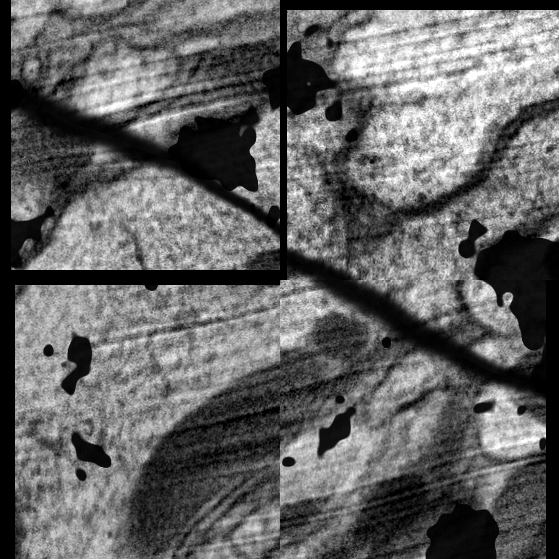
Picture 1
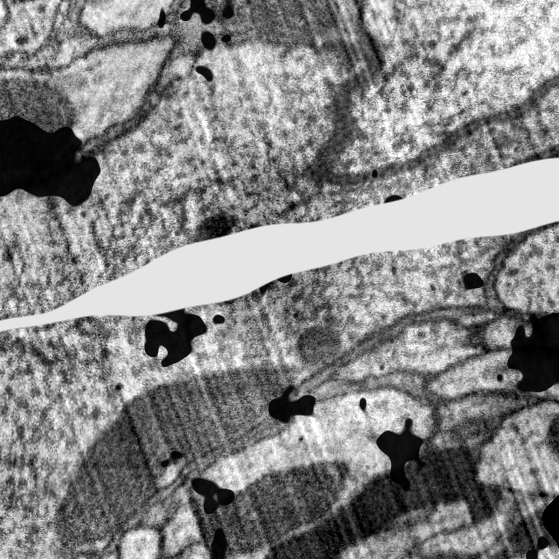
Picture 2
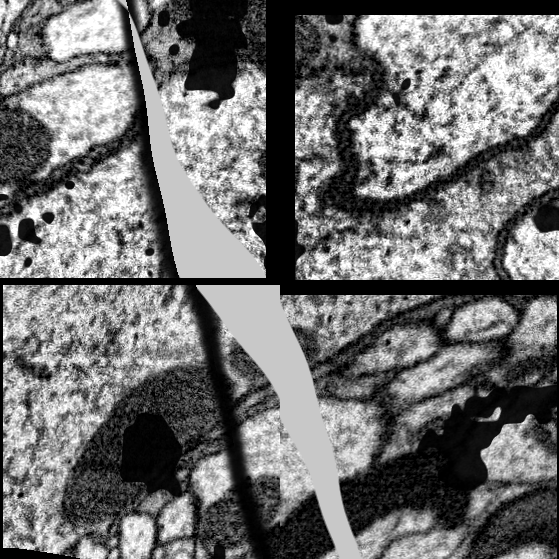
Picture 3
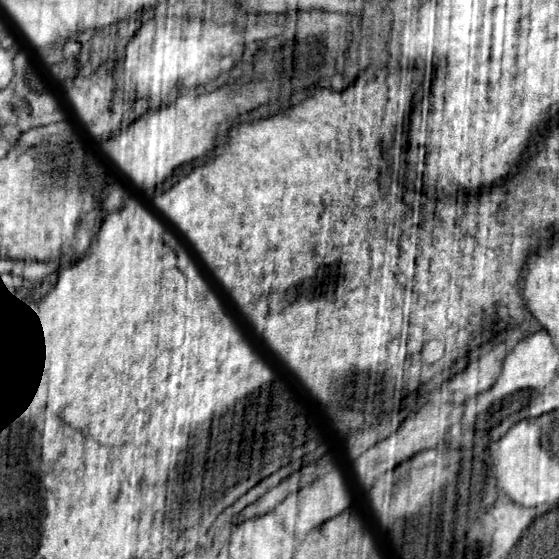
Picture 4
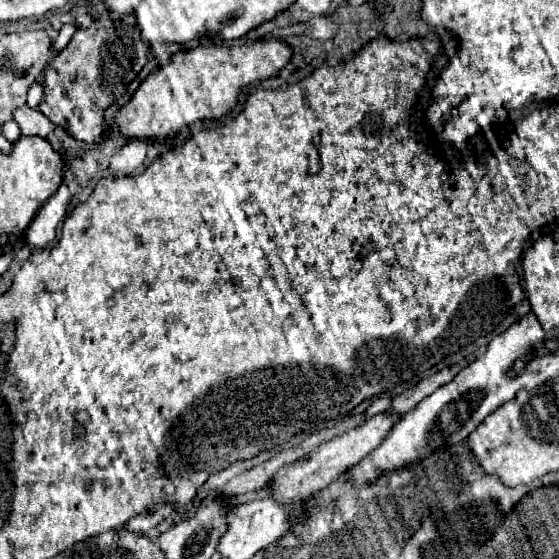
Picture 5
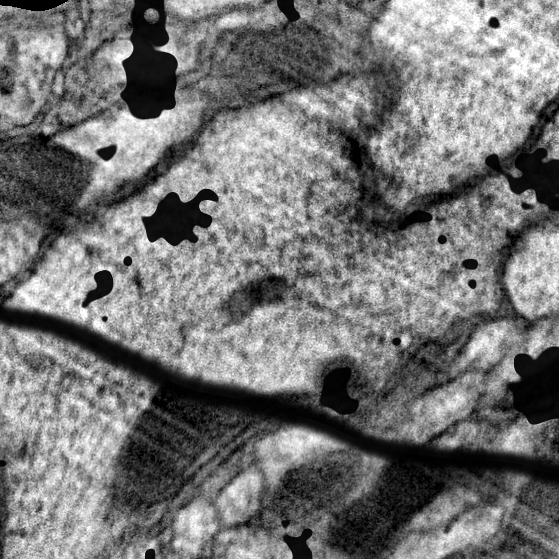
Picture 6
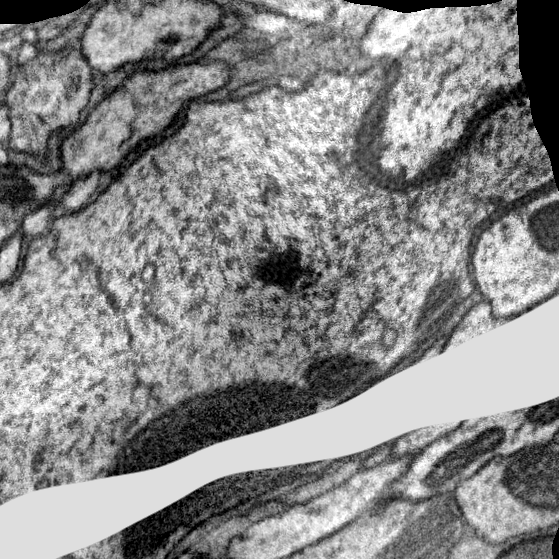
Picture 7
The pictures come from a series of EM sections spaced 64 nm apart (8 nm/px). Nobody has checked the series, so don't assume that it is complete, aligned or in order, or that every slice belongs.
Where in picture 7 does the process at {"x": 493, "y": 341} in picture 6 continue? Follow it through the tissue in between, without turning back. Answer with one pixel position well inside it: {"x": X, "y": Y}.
{"x": 425, "y": 435}

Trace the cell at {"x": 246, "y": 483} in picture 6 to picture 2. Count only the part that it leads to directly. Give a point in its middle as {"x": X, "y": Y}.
{"x": 182, "y": 529}

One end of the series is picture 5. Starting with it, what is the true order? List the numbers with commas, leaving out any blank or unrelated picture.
5, 7, 4, 1, 6, 3, 2

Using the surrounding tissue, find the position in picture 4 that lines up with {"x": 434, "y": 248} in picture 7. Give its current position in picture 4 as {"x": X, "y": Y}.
{"x": 485, "y": 265}

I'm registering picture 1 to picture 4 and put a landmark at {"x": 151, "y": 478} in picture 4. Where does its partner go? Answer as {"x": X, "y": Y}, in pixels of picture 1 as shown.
{"x": 124, "y": 493}

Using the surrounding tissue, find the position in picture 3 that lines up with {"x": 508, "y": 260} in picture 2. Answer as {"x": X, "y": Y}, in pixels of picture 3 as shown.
{"x": 509, "y": 236}

